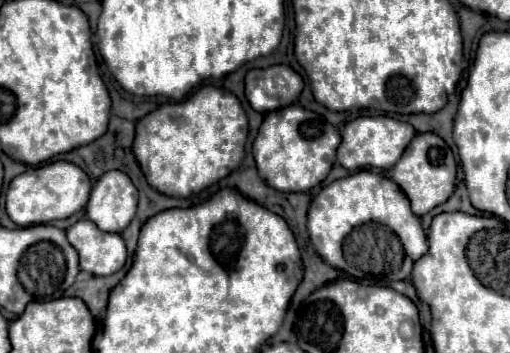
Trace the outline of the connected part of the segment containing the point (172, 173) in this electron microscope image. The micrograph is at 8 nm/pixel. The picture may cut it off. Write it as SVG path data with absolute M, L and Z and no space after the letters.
M202 85L188 99L164 103L136 123L134 155L148 183L172 197L190 197L240 167L248 135L248 117L234 93Z

